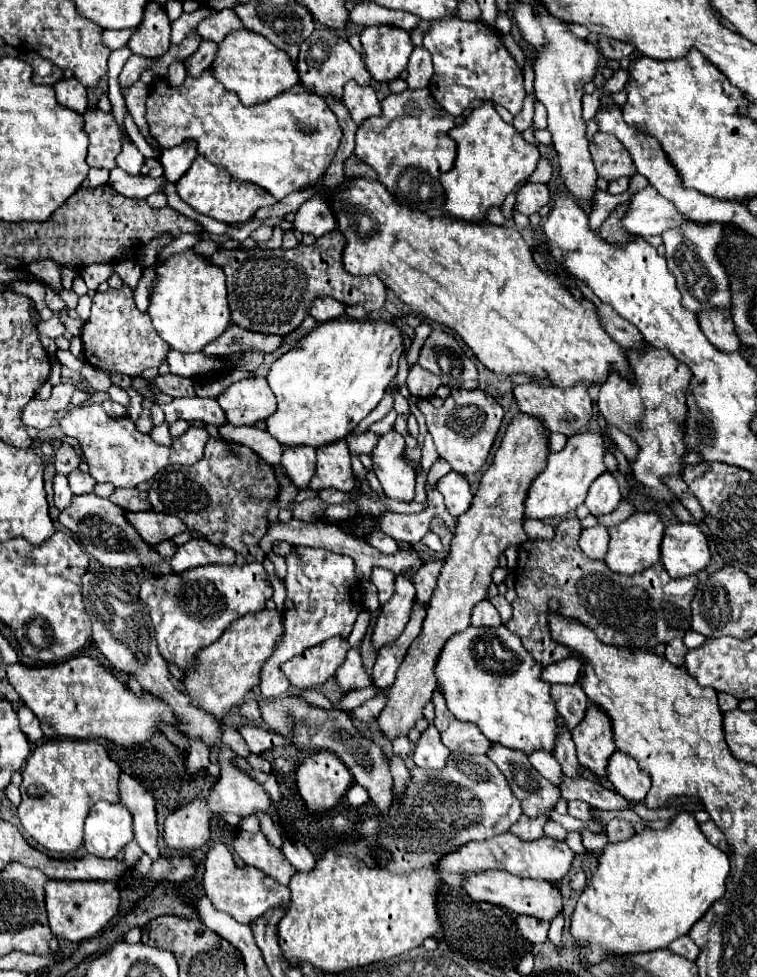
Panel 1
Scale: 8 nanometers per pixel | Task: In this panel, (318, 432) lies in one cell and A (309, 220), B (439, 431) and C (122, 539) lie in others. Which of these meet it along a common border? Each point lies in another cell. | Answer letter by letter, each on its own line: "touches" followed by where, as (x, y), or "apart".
A: apart
B: apart
C: apart

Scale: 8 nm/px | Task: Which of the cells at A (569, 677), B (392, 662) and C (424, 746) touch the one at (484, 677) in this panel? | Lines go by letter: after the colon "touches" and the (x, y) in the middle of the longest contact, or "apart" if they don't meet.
A: touches (542, 678)
B: apart
C: apart

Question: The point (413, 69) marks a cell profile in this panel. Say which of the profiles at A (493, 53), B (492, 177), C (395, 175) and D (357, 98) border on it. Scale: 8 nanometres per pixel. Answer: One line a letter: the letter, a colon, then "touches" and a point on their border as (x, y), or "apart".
A: touches (431, 63)
B: apart
C: touches (417, 89)
D: apart

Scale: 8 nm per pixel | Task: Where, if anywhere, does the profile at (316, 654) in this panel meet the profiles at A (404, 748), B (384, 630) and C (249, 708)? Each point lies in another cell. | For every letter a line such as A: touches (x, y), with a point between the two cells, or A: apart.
A: apart
B: apart
C: apart

